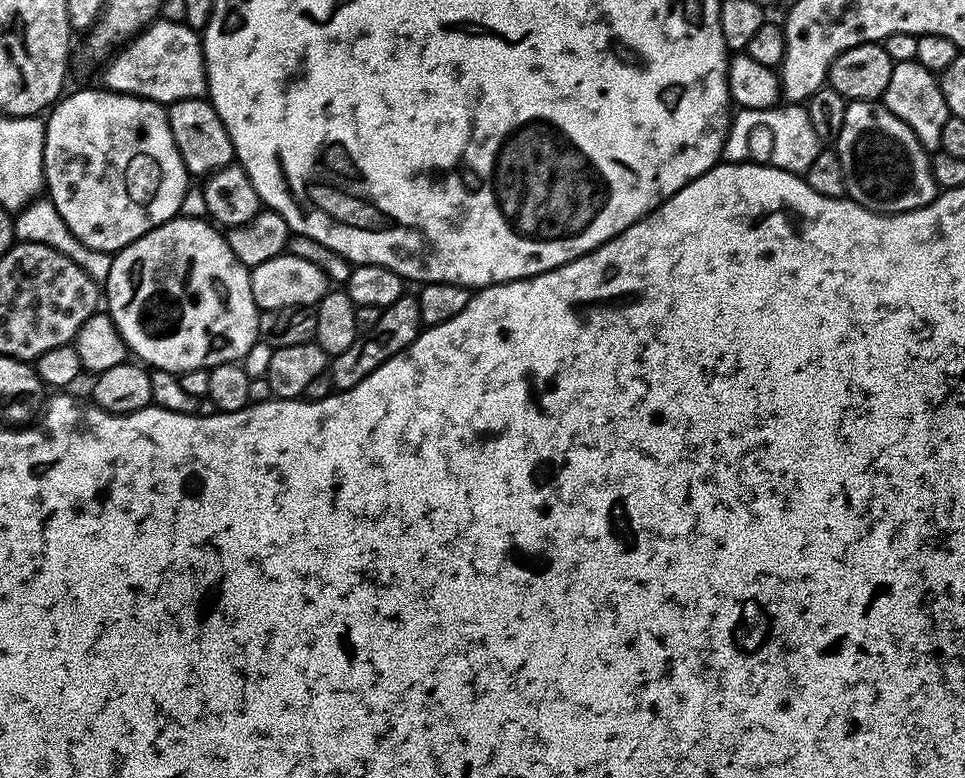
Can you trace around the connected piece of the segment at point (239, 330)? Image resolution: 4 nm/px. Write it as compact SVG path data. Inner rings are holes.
M177 215L176 219L168 220L162 226L150 230L142 238L138 238L132 244L127 244L125 248L115 253L112 256L110 274L106 281L106 287L108 287L108 292L106 288L106 304L108 300L106 312L112 317L113 326L116 327L125 344L127 344L127 351L137 361L143 362L153 369L161 368L167 372L175 372L177 374L190 370L198 370L199 368L210 369L216 364L243 361L244 355L250 350L250 346L257 344L260 334L258 330L260 312L254 302L252 278L249 269L240 264L238 258L234 258L234 250L230 250L225 233L219 227L213 226L207 219L204 219L205 221L195 220L192 216L184 215Z

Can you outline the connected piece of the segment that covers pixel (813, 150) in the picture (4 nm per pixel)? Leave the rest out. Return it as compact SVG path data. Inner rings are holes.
M792 102L787 106L766 110L739 109L728 125L722 156L729 164L768 164L778 170L807 174L821 150L822 145L818 134L814 134L814 125L810 123L807 107Z

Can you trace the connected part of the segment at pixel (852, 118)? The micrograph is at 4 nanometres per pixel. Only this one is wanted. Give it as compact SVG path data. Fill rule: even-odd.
M851 101L834 150L842 162L845 193L871 212L891 214L925 208L938 195L929 153L925 152L918 138L914 138L910 126L890 114L883 103Z

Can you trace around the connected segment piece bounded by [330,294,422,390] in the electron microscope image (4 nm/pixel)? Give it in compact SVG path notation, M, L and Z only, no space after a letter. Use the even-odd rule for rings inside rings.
M412 294L400 296L398 302L394 302L390 307L381 311L378 323L374 325L371 334L361 335L348 349L342 350L342 354L331 357L330 375L333 389L343 390L358 386L358 382L362 382L362 378L378 370L382 362L386 362L390 357L397 356L399 352L409 348L421 331L420 307L416 296Z

